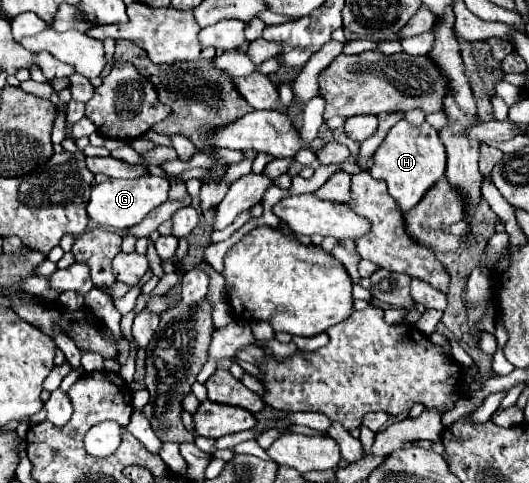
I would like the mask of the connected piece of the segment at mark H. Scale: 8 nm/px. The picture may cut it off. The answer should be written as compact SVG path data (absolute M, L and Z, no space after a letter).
M402 119L391 127L387 137L375 151L375 167L371 169L371 175L387 183L389 195L397 201L401 213L407 213L421 201L421 197L425 197L431 187L435 187L443 179L445 163L447 155L437 131L429 123L423 123L421 127L411 127Z

